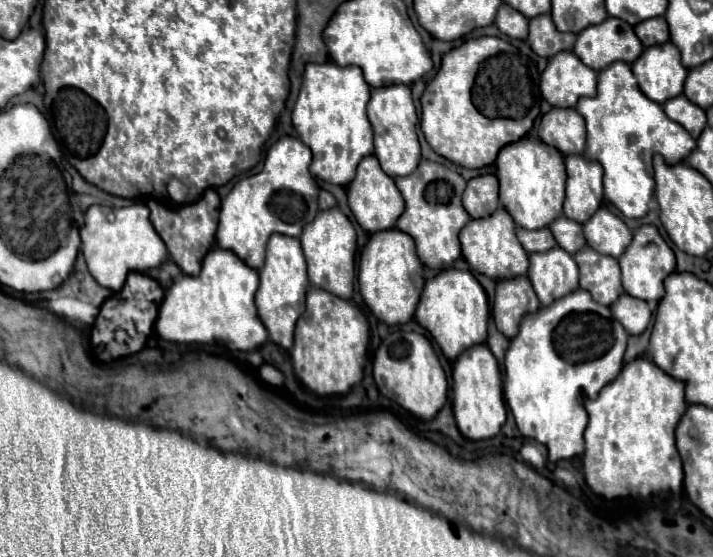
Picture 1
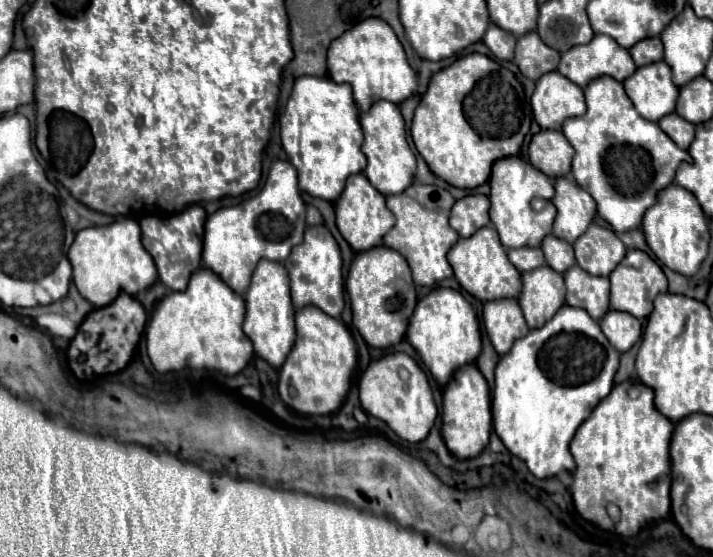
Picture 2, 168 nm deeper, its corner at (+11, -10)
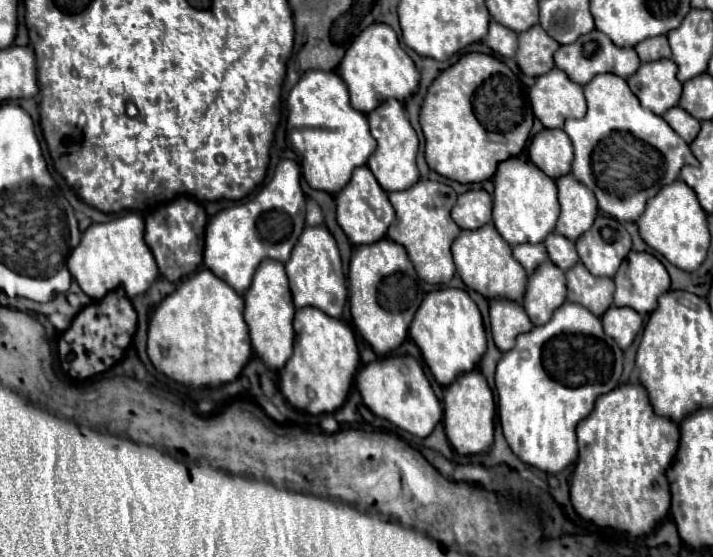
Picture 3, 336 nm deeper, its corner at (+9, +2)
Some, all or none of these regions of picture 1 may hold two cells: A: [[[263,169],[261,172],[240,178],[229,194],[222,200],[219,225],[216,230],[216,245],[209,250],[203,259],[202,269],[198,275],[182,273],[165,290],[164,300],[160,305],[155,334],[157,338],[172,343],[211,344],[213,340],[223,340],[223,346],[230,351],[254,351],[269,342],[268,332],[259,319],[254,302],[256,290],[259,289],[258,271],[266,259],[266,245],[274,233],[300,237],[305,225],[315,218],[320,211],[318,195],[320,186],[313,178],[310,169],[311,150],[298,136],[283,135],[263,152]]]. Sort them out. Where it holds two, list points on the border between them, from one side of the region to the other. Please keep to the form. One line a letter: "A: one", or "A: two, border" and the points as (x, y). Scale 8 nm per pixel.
A: two, border (215, 245), (230, 249), (257, 271)

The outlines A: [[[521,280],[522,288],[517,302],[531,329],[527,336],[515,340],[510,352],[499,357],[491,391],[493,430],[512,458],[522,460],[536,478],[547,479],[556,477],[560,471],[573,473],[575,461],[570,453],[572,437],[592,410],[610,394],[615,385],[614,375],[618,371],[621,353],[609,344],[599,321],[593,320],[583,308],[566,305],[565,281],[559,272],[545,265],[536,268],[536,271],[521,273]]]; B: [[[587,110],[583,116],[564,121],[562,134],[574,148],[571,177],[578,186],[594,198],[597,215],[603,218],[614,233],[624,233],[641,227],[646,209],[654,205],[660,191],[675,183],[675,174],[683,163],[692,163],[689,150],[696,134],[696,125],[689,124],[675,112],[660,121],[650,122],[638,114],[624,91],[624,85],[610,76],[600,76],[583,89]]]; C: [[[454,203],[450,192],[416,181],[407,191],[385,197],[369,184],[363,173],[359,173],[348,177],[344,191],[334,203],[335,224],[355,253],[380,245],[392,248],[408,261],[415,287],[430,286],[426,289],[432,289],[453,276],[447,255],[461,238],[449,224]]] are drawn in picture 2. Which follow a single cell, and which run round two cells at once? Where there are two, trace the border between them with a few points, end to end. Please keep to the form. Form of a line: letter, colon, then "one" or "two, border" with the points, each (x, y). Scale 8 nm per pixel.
A: two, border (564, 302), (543, 325), (531, 329)
B: two, border (658, 123), (659, 127), (679, 147), (686, 150)
C: two, border (385, 197), (385, 206), (393, 215), (394, 222), (392, 227), (383, 236), (383, 244)

